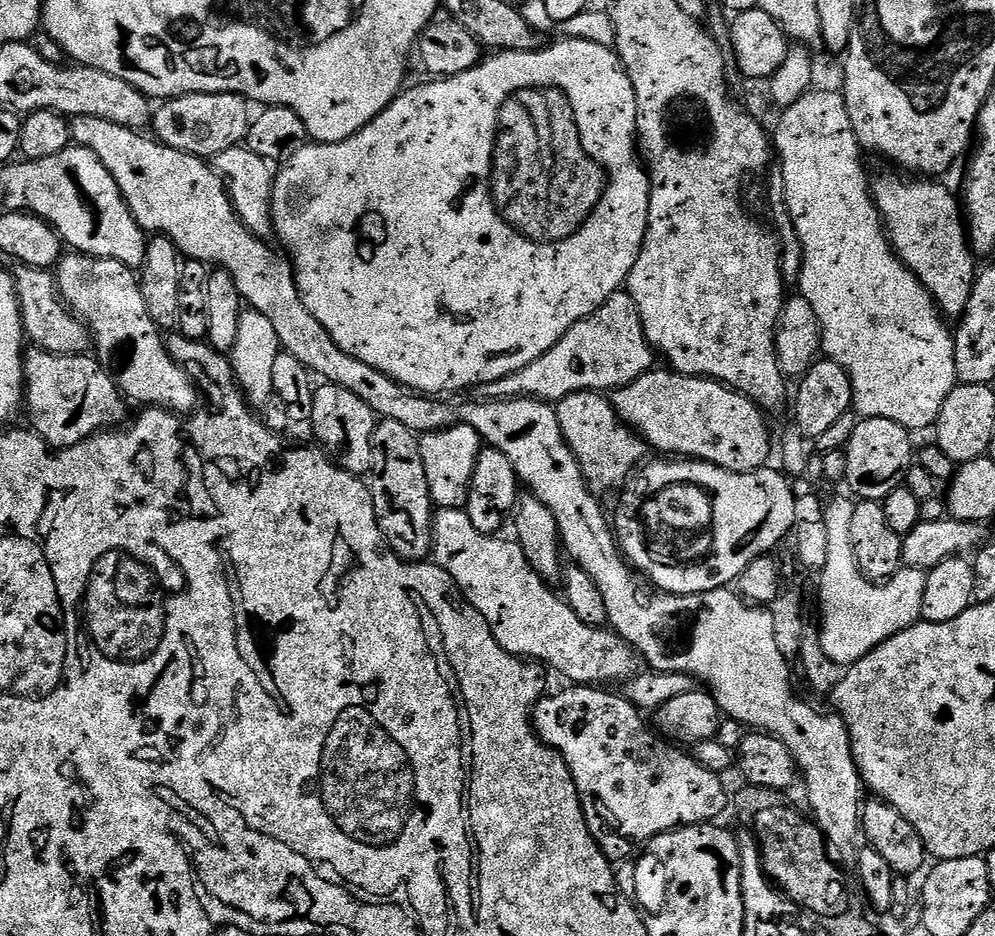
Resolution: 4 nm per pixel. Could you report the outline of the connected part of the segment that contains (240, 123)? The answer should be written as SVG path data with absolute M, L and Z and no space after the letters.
M195 92L189 96L165 99L161 104L164 105L155 109L150 128L151 131L156 131L154 136L159 143L170 146L174 150L182 150L191 156L211 158L222 150L230 150L245 143L250 123L250 111L248 112L250 104L242 96L235 96L229 92Z

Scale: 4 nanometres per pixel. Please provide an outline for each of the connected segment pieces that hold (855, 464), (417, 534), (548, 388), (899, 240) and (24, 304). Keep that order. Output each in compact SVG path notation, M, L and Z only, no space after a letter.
M890 418L861 419L856 425L854 434L850 434L850 442L846 449L846 485L860 500L879 500L881 502L890 494L890 490L904 484L906 474L914 463L914 448L912 452L913 433L898 426L898 422L890 422Z
M381 419L372 435L372 470L370 487L374 514L382 530L384 540L392 547L392 552L405 562L424 562L432 550L432 517L434 505L430 498L430 486L426 486L426 468L422 466L422 452L417 433L410 431L401 423Z
M627 291L615 292L609 300L598 310L594 310L586 318L579 320L570 330L566 330L564 337L542 358L522 366L514 374L506 374L506 378L498 378L494 382L483 385L482 392L489 400L518 400L527 398L530 400L546 400L555 402L566 398L575 392L599 392L624 388L630 382L637 380L639 376L653 371L652 356L654 349L648 343L644 333L644 323L638 314L638 306L634 306L634 298Z
M892 172L882 173L870 184L872 203L880 212L884 231L888 234L888 243L891 244L896 257L919 278L925 290L936 299L936 307L941 313L948 318L951 316L959 318L963 316L970 302L972 284L978 275L978 264L972 261L974 253L968 243L961 201L957 193L955 196L946 185L940 184L944 182L937 182L932 178L909 178L907 175Z
M17 267L14 272L16 297L20 303L20 317L29 345L39 351L59 356L83 356L93 347L92 333L77 316L72 315L60 298L56 277L47 268Z

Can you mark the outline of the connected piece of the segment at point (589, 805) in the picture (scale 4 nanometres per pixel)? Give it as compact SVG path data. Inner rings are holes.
M568 686L565 692L556 692L553 696L548 694L541 695L536 701L532 710L532 726L536 729L537 736L543 744L548 744L559 754L566 762L566 766L570 770L570 774L574 778L574 786L576 793L580 799L580 805L584 811L584 817L588 823L590 834L600 843L600 847L605 850L611 848L628 848L632 844L632 840L641 840L647 842L653 836L657 836L660 832L671 832L674 828L687 828L690 824L706 824L715 821L716 816L720 816L724 812L724 807L729 807L730 797L722 792L722 783L719 782L717 773L706 770L706 766L702 766L696 761L695 755L688 756L683 747L677 746L675 743L661 738L653 729L648 729L644 725L645 717L640 709L635 708L629 700L624 699L623 695L612 692L604 692L600 686Z

